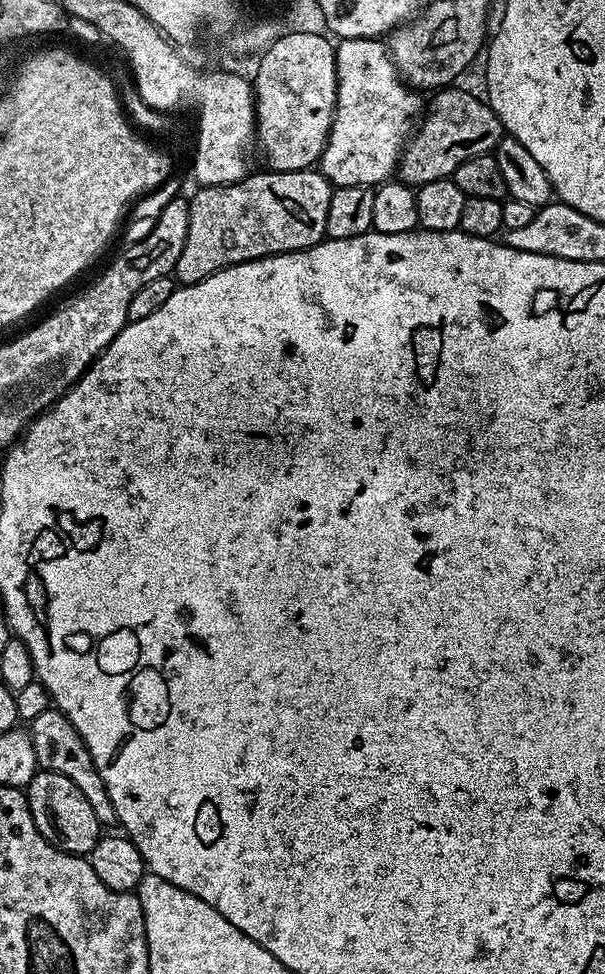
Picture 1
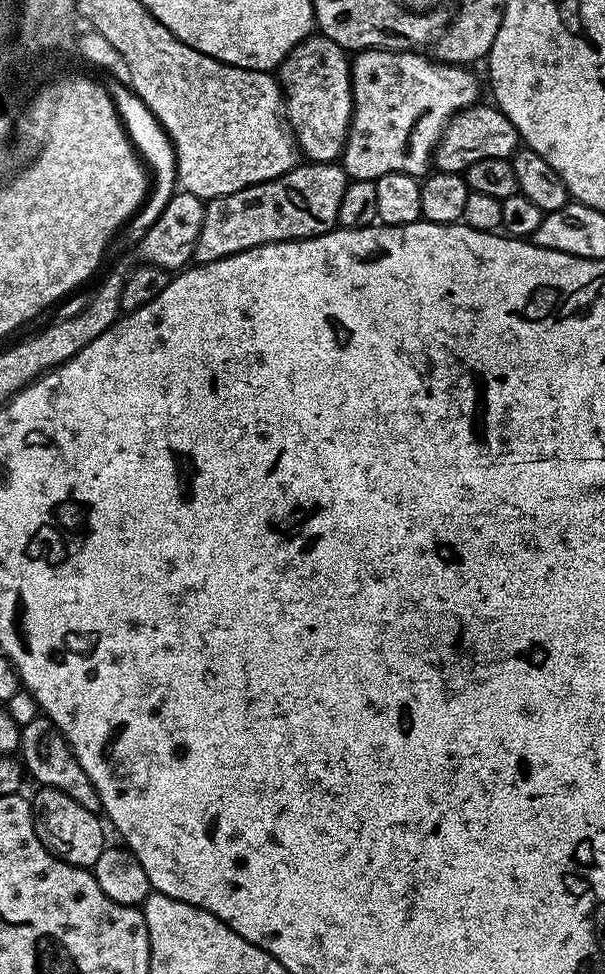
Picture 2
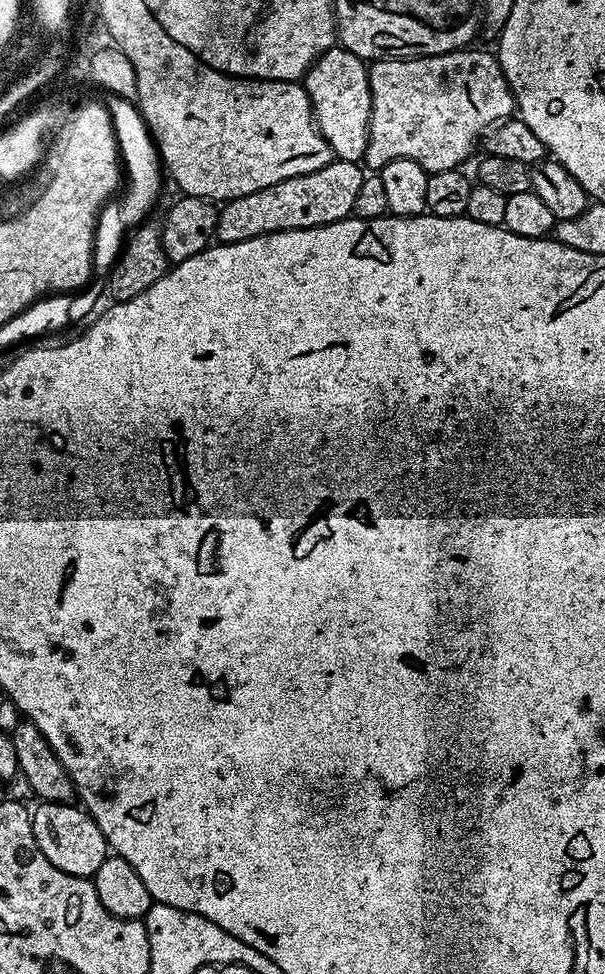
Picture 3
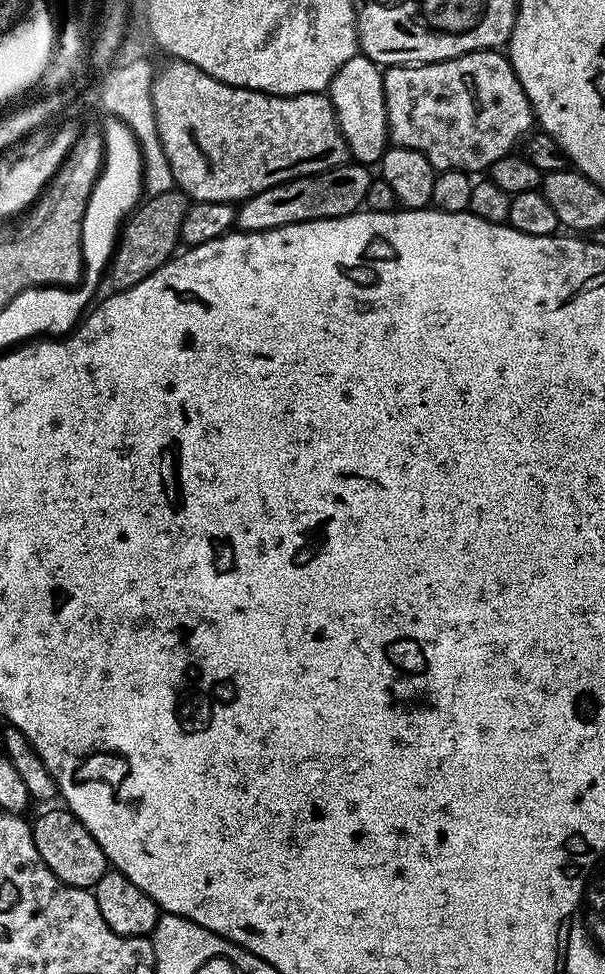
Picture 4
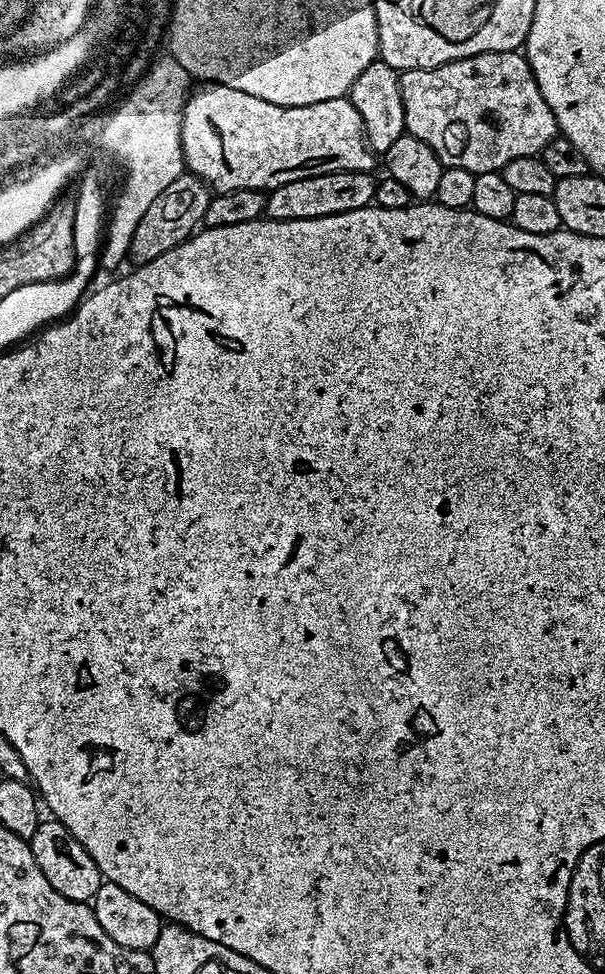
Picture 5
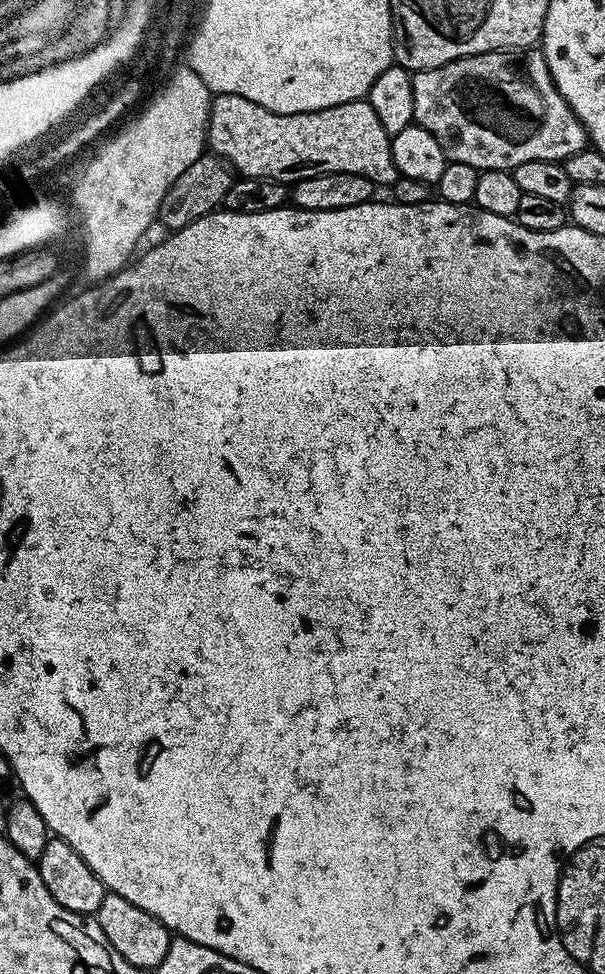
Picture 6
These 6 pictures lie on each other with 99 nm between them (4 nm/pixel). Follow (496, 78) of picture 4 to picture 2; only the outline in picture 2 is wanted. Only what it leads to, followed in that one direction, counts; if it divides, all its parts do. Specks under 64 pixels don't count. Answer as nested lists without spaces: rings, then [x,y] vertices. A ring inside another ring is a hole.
[[[366,48],[357,51],[351,57],[352,65],[352,126],[348,130],[348,141],[344,143],[344,151],[342,153],[342,167],[348,173],[352,180],[374,180],[382,178],[382,174],[394,174],[401,172],[402,174],[410,174],[417,178],[423,178],[429,175],[430,165],[433,163],[433,153],[439,143],[444,128],[447,127],[448,121],[452,117],[459,114],[464,108],[468,108],[477,103],[481,99],[480,96],[480,80],[472,73],[473,69],[468,66],[458,64],[442,64],[439,60],[431,55],[420,56],[419,51],[409,50],[406,52],[393,52],[391,48]]]

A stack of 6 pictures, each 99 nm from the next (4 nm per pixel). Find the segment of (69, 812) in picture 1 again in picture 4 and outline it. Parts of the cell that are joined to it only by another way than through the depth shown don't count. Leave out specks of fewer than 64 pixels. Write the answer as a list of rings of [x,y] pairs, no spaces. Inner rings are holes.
[[[67,807],[52,808],[41,814],[37,820],[31,821],[34,846],[38,846],[38,854],[42,862],[62,882],[70,886],[78,886],[89,890],[95,889],[97,882],[106,875],[110,865],[102,846],[94,842],[90,830],[82,826],[82,822]]]

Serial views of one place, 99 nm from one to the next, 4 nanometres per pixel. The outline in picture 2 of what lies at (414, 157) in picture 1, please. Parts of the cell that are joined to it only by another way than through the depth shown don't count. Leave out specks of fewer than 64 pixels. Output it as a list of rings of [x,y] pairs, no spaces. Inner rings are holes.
[[[477,102],[464,108],[448,121],[433,153],[433,163],[437,171],[462,174],[470,165],[482,158],[506,160],[516,155],[522,141],[518,130],[514,130],[514,122],[510,122],[510,118],[506,118],[506,114],[502,114],[499,108],[491,103],[484,103]]]

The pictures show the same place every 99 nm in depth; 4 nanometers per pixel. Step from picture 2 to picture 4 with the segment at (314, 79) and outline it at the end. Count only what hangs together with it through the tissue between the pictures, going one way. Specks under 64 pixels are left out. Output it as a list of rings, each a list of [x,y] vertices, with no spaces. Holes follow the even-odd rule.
[[[358,54],[334,74],[326,89],[336,111],[336,121],[342,130],[348,151],[355,163],[365,166],[379,165],[384,153],[390,147],[388,139],[388,115],[384,93],[384,72],[369,56]]]

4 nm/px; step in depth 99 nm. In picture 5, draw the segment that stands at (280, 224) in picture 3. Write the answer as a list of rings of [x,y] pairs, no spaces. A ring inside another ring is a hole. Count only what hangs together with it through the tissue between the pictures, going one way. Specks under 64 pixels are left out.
[[[354,170],[298,178],[298,182],[286,182],[286,186],[278,186],[268,192],[266,216],[269,220],[309,220],[366,208],[376,199],[376,181],[377,177],[372,172]]]

